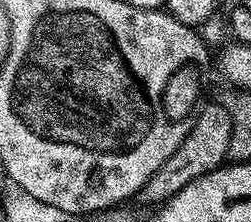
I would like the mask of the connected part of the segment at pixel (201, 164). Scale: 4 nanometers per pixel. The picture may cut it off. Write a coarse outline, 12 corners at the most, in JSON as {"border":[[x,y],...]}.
{"border":[[207,102],[140,199],[161,205],[227,162],[231,108]]}

